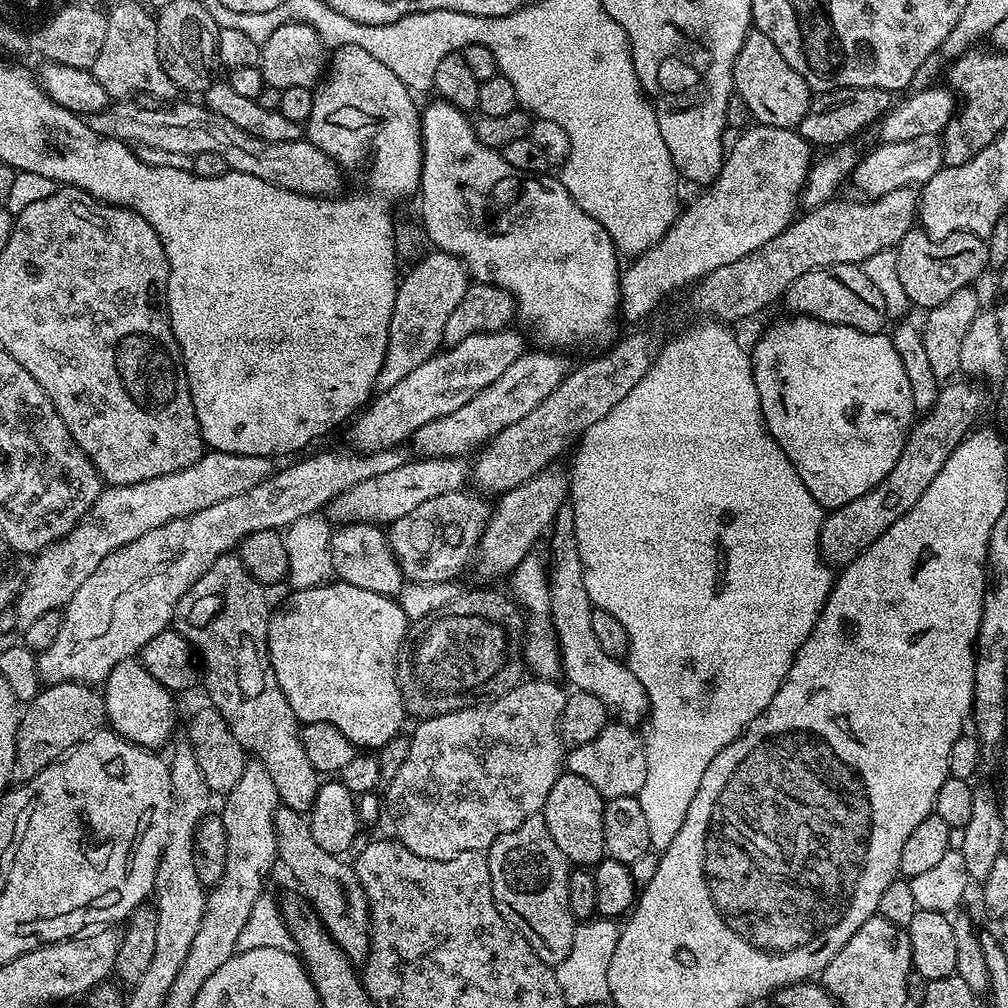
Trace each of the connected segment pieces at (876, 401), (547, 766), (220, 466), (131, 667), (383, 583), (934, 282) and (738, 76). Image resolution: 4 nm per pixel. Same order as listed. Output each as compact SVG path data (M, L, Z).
M792 314L787 318L789 320L774 321L757 338L756 345L750 348L752 373L754 382L758 386L758 398L762 406L764 424L768 427L768 432L774 438L774 442L778 442L778 446L782 446L782 450L786 454L786 458L790 458L794 470L798 470L798 478L802 478L806 490L810 490L810 494L814 494L820 507L825 510L841 508L846 502L854 502L854 498L862 498L862 494L874 490L874 486L878 486L878 482L882 482L882 478L886 478L886 474L890 474L890 470L894 470L894 466L906 446L908 432L912 429L914 417L918 412L914 406L914 398L911 397L909 379L906 378L905 367L902 366L902 359L894 348L891 335L884 332L863 332L854 330L850 326L827 324L809 316Z
M528 678L519 684L514 690L510 690L506 694L502 694L497 700L492 700L488 704L479 704L476 708L463 708L457 712L450 714L442 714L441 716L430 716L419 721L420 724L413 732L410 732L409 754L406 760L397 768L397 773L394 774L392 780L387 781L388 787L388 804L386 800L386 808L392 811L392 824L396 827L394 832L395 839L406 846L406 850L410 850L414 854L418 854L418 858L430 858L431 860L449 860L463 852L484 852L498 838L502 838L502 834L510 834L510 830L518 830L518 826L522 826L522 822L526 822L526 818L531 816L539 816L543 813L544 803L546 802L546 794L550 794L550 789L554 787L554 782L558 782L558 778L562 775L562 769L566 764L566 748L560 739L560 715L562 714L562 706L566 706L566 698L569 693L559 688L559 683L556 680L541 680L539 678Z
M208 450L198 462L177 472L162 474L137 484L105 487L98 502L90 506L90 510L77 522L74 530L70 530L70 534L35 553L33 560L36 561L14 601L19 627L28 628L30 622L42 618L42 614L63 609L70 598L74 598L74 590L78 590L78 586L82 586L82 582L86 582L94 570L98 570L102 558L114 554L114 550L134 542L134 538L142 538L142 534L150 534L150 530L174 518L206 510L206 506L214 506L214 502L234 498L234 494L242 494L258 486L273 474L272 464L273 461L266 456Z
M139 659L118 662L118 666L110 670L108 679L102 685L102 695L106 724L109 729L112 727L111 731L115 735L124 737L139 748L149 750L160 750L168 739L173 739L172 727L176 724L173 693L162 686L162 682L158 682L158 678L154 678Z
M345 523L332 533L332 570L347 586L374 590L374 594L399 597L406 581L383 527L373 523Z
M923 230L907 232L894 251L898 258L898 279L906 290L909 305L927 310L946 302L950 294L975 285L983 272L989 271L988 242L985 237L969 232L955 232L949 236L929 236Z
M749 31L746 42L742 42L742 50L738 50L738 58L734 62L732 87L735 95L750 106L750 114L756 124L765 124L775 128L796 128L806 118L806 110L812 105L813 89L808 87L806 78L782 58L778 46L766 38L766 34Z

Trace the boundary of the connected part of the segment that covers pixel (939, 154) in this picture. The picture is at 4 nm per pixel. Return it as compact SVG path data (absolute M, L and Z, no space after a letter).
M922 134L918 138L909 138L906 142L877 143L873 152L863 153L856 169L850 177L850 184L861 188L868 198L885 196L890 190L902 190L913 186L922 186L940 168L945 167L944 145L937 134Z

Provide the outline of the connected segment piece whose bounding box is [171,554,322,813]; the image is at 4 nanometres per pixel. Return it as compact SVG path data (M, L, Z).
M239 555L223 556L214 562L209 572L198 578L198 582L194 582L194 586L190 586L190 590L186 590L186 594L182 594L172 615L171 627L186 638L202 661L202 688L204 684L208 691L207 703L222 714L222 718L226 718L226 726L230 726L245 753L266 766L266 774L270 774L274 790L278 790L281 805L295 812L307 813L321 786L322 776L314 770L314 766L310 766L310 758L306 758L306 750L302 750L301 725L294 710L290 710L290 702L286 702L286 694L282 694L282 686L278 686L278 678L274 678L268 653L270 607L264 592L267 592L265 585L259 584L248 573Z

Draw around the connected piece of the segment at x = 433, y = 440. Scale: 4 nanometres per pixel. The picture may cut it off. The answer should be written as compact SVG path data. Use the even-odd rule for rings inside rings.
M525 350L518 362L514 362L514 366L507 368L502 378L498 378L498 382L474 394L474 398L470 398L466 406L454 410L454 414L446 414L446 418L434 418L434 422L426 422L426 426L418 429L414 437L414 445L420 451L417 453L421 457L463 457L466 454L464 452L470 451L475 444L487 445L499 432L506 430L506 426L514 426L514 422L526 418L526 414L534 410L534 406L546 402L546 398L550 398L550 394L558 390L558 386L568 375L570 364L560 357L563 355L555 351L536 351L540 352Z

